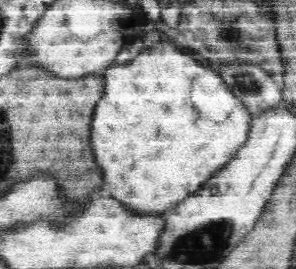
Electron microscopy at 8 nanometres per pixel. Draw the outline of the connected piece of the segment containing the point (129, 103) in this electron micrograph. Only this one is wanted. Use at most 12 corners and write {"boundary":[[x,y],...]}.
{"boundary":[[166,46],[106,70],[91,140],[111,196],[174,209],[253,115]]}

